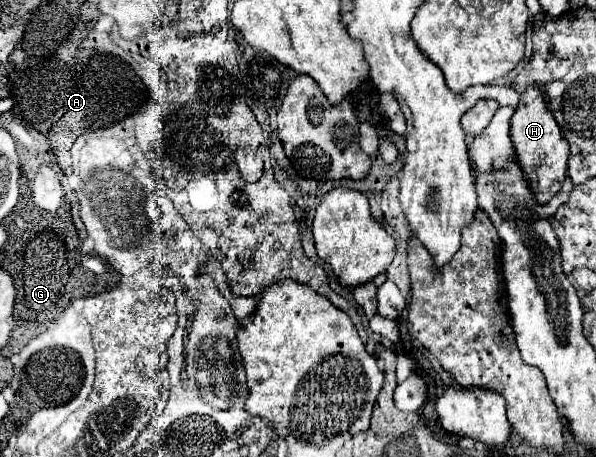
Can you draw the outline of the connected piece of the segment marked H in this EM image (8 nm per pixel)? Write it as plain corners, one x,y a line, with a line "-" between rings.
530,85
526,93
520,97
520,103
510,121
510,133
518,165
524,169
524,179
528,181
528,187
532,189
536,203
548,203
560,191
566,179
566,161
570,155
570,147
552,113
548,113
542,93
538,91
538,85

